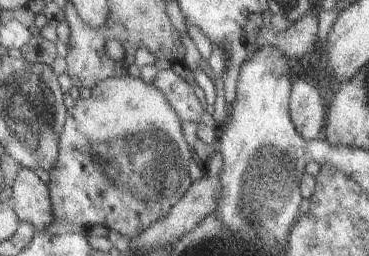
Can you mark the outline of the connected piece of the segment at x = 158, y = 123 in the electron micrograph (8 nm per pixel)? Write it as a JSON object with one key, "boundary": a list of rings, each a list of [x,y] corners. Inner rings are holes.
{"boundary":[[[115,76],[99,83],[94,89],[89,99],[80,97],[75,101],[75,106],[69,110],[68,123],[62,134],[62,153],[58,165],[50,172],[50,189],[52,191],[52,199],[54,205],[55,219],[57,224],[64,229],[72,228],[73,224],[103,225],[108,229],[114,229],[126,238],[137,237],[141,235],[142,229],[151,227],[155,221],[167,217],[169,213],[187,196],[187,191],[194,185],[191,175],[189,175],[189,165],[191,159],[196,159],[195,153],[191,148],[191,143],[187,141],[184,133],[184,122],[179,113],[175,111],[175,107],[171,105],[171,101],[167,95],[158,89],[154,84],[147,83],[141,78],[131,76]]]}

